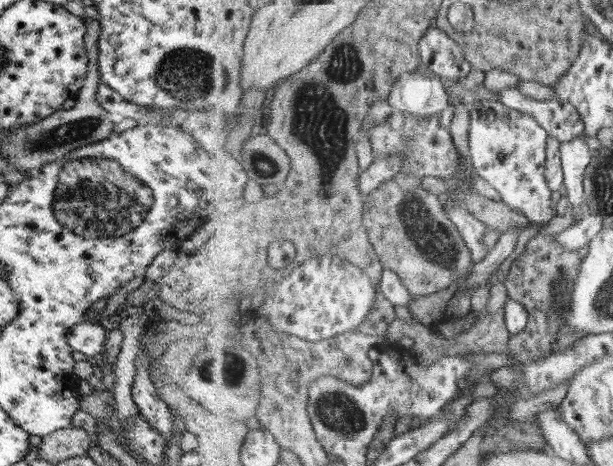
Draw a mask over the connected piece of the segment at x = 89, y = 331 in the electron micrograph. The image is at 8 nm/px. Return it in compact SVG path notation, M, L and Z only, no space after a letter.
M83 321L69 328L64 337L72 352L80 352L86 358L92 358L97 354L104 358L107 353L104 347L106 334L107 330L99 324Z

